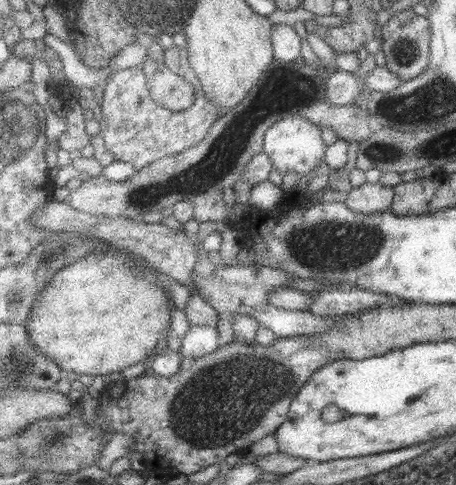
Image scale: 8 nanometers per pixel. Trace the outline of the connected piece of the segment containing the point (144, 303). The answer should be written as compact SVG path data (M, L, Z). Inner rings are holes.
M110 244L106 249L100 249L58 271L42 291L42 296L34 301L30 316L25 321L31 341L39 352L57 363L65 373L75 372L79 376L121 373L139 361L144 362L161 339L173 334L169 325L171 309L176 308L170 293L156 281L154 271L144 269L146 265L138 255Z

